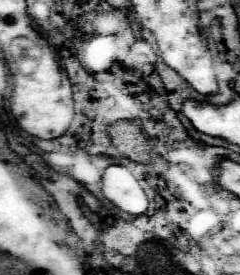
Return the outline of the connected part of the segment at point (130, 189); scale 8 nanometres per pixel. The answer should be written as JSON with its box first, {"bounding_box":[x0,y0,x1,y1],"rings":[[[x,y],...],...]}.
{"bounding_box":[102,164,148,216],"rings":[[[112,164],[102,176],[102,194],[120,210],[140,216],[148,210],[148,198],[132,172],[122,164]]]}

